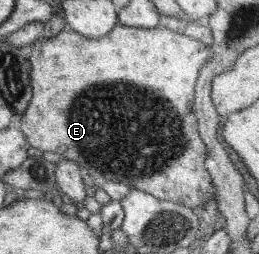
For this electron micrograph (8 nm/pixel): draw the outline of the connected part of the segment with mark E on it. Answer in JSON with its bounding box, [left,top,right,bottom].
[17,24,217,208]

